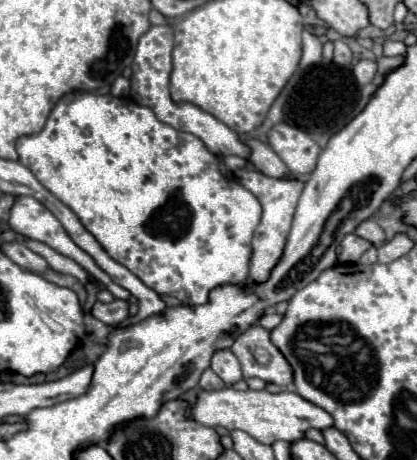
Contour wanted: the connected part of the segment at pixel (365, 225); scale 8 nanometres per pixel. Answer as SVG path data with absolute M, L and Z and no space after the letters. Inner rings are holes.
M364 220L364 222L360 222L360 224L356 226L354 234L370 240L374 246L384 244L384 230L382 230L374 220Z

